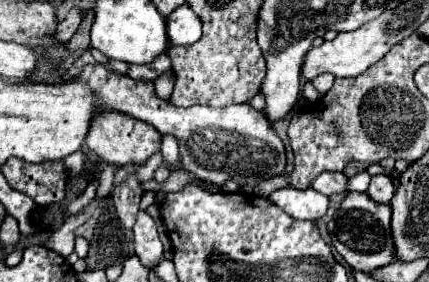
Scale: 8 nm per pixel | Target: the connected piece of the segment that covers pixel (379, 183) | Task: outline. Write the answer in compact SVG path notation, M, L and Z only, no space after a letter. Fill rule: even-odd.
M379 174L379 176L373 176L371 178L371 184L367 188L367 194L375 200L375 202L381 202L381 204L389 204L391 198L393 198L393 192L395 192L395 186L393 186L393 180L385 174Z

